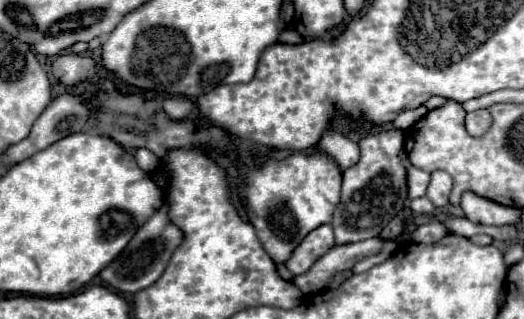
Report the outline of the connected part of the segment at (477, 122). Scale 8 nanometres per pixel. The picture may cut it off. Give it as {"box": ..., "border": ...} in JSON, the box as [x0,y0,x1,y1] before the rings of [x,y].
{"box":[469,118,491,136],"border":[[[469,118],[469,134],[471,136],[483,136],[491,128],[491,118]]]}

